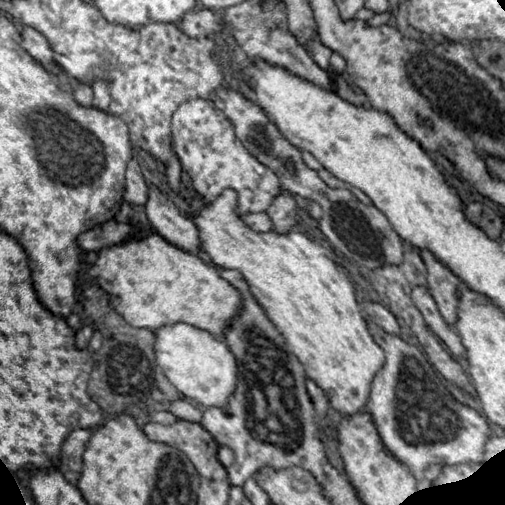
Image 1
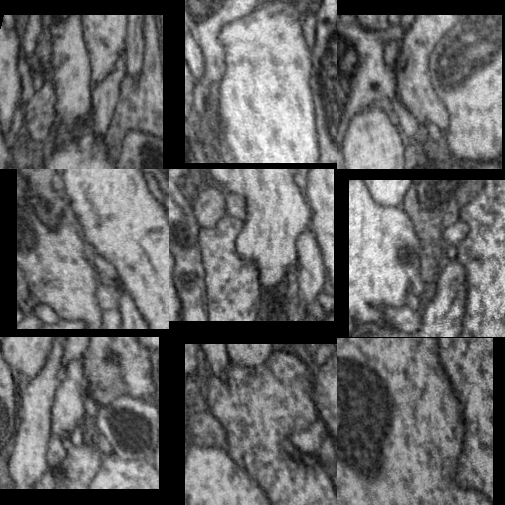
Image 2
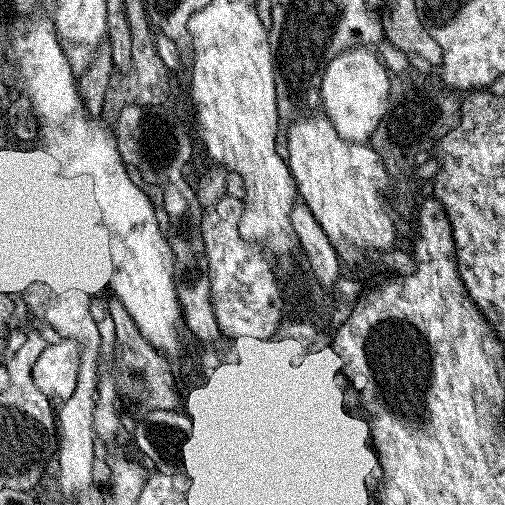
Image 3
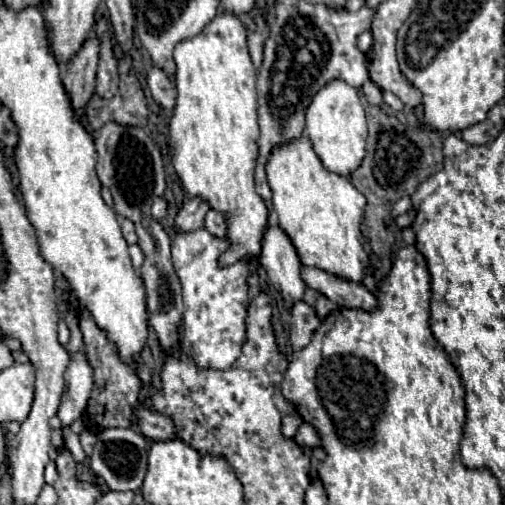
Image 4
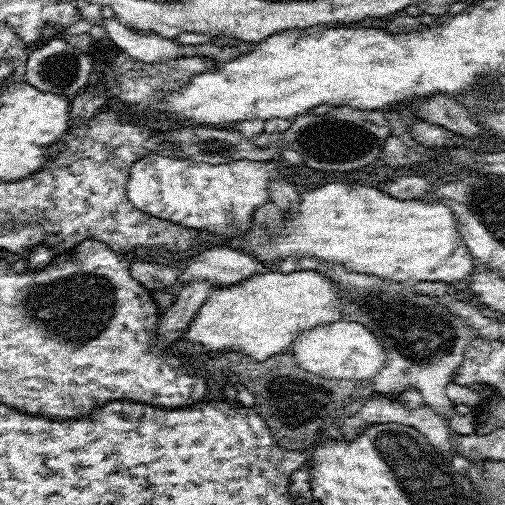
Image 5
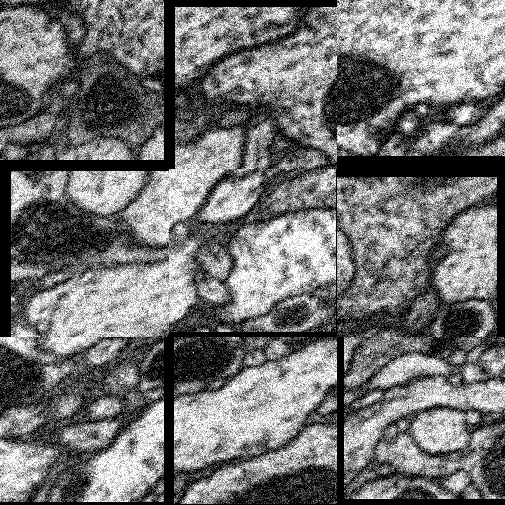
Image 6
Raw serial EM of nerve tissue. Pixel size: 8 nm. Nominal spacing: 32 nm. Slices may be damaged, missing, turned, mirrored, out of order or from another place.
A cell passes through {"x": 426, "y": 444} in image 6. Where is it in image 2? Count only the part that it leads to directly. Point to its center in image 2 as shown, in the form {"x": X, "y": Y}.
{"x": 26, "y": 347}

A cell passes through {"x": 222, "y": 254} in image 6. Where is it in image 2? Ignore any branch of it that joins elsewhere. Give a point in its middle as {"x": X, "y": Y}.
{"x": 236, "y": 204}

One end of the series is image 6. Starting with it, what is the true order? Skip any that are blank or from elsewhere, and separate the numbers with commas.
6, 5, 4, 1, 3, 2

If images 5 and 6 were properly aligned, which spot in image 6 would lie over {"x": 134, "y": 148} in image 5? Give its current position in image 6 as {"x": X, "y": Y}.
{"x": 360, "y": 290}

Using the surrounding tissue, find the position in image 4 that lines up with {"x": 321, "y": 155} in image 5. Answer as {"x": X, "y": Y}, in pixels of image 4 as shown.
{"x": 149, "y": 183}

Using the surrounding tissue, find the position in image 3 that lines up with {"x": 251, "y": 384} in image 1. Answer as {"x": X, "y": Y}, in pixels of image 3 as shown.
{"x": 320, "y": 47}

